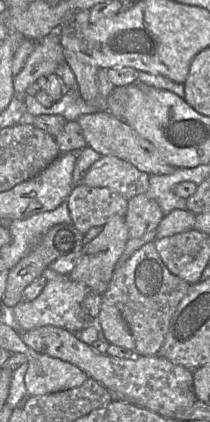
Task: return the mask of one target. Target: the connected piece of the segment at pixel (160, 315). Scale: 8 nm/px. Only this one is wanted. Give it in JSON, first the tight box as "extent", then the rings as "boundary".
{"extent":[102,242,189,355],"boundary":[[[148,242],[122,263],[120,257],[109,286],[102,295],[102,298],[108,299],[121,312],[135,340],[134,355],[158,355],[164,342],[171,317],[189,287],[189,283],[169,271],[156,251],[154,242]]]}

